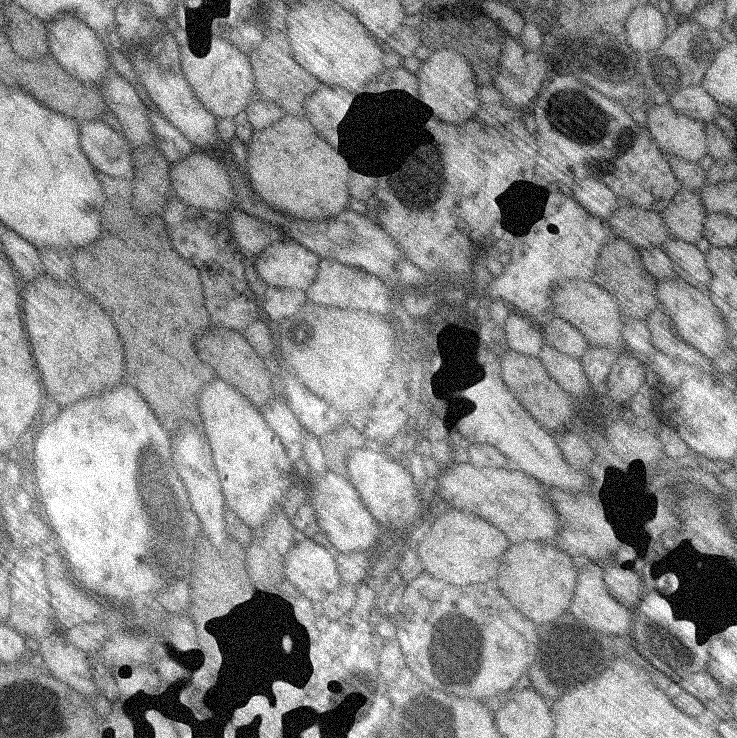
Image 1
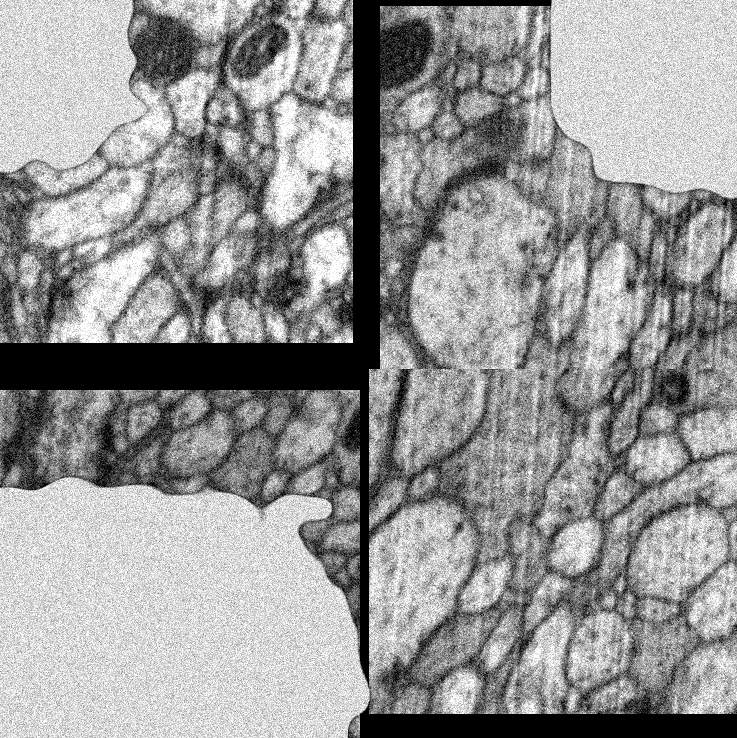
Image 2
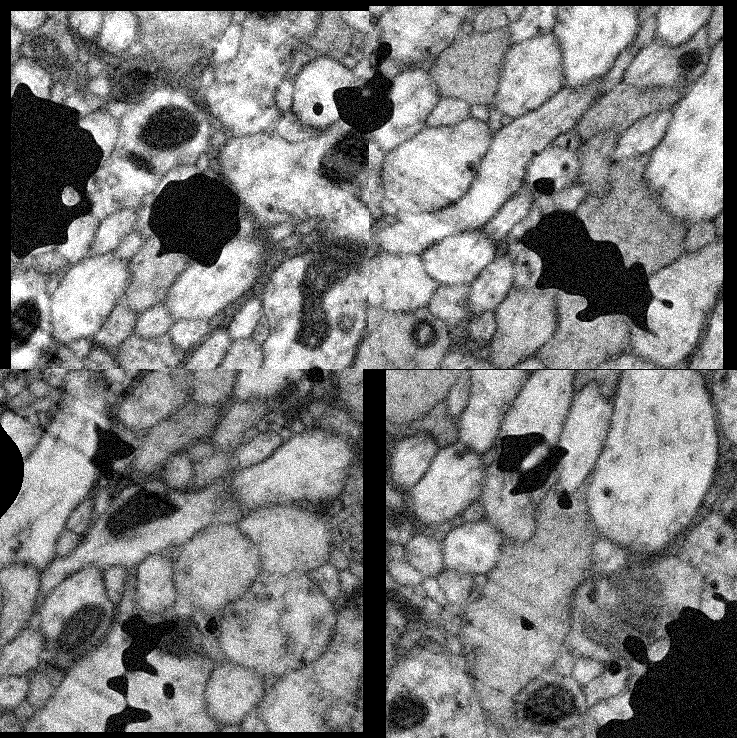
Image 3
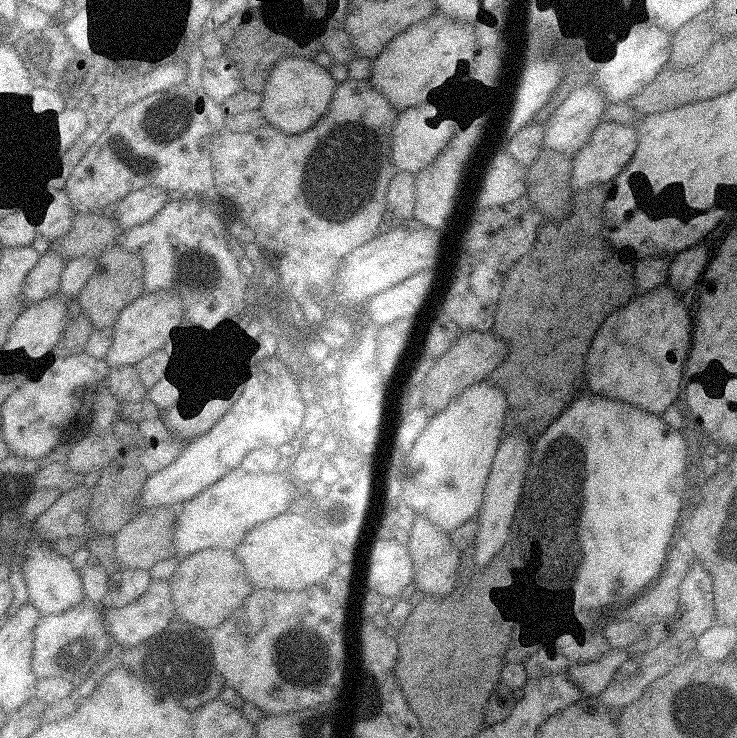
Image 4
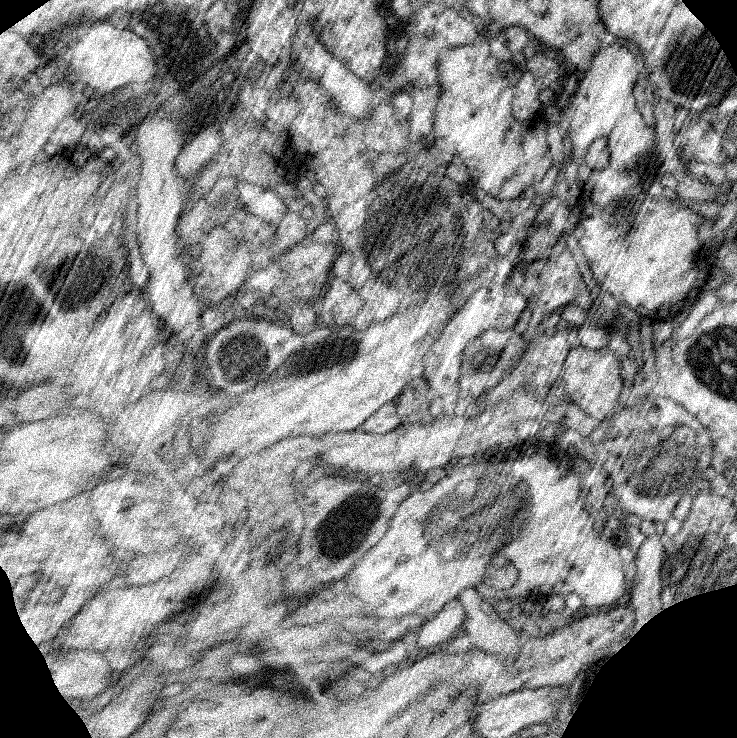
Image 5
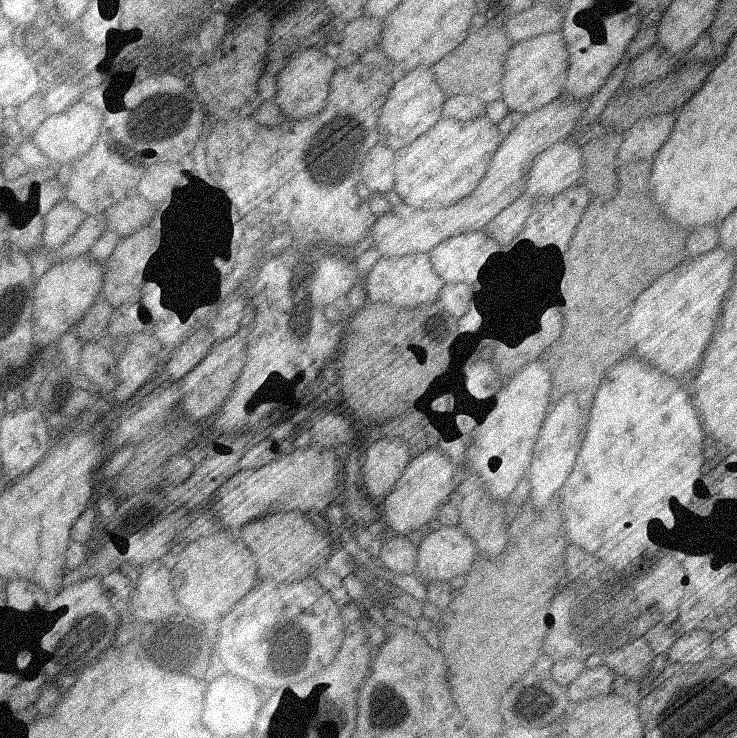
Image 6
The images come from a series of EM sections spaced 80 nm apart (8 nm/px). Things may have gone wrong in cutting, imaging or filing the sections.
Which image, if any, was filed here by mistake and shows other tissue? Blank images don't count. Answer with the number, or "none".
5

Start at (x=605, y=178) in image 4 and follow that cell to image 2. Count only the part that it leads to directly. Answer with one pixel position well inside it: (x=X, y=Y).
(x=483, y=590)

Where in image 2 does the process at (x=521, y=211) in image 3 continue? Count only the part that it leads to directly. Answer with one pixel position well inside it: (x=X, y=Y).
(x=619, y=490)

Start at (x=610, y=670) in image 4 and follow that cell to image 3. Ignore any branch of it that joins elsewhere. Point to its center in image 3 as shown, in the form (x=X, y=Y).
(x=610, y=683)

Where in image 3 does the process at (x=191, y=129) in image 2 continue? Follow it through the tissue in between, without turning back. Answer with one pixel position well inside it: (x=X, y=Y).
(x=156, y=588)

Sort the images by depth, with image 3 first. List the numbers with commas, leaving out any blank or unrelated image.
3, 6, 2, 1, 4

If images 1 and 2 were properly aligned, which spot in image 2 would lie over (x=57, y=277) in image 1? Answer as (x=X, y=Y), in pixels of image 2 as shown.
(x=433, y=457)

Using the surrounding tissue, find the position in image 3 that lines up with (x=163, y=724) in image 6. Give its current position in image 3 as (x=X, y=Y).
(x=157, y=717)

